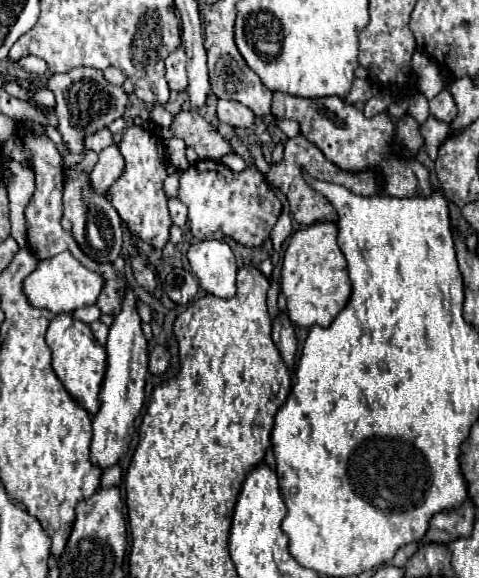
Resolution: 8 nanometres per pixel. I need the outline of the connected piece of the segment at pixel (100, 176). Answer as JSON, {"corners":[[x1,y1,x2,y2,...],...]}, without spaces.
{"corners":[[116,145,106,147,100,153,100,159,96,163,96,167,90,171,90,183,98,193,106,193,110,189,110,185,122,175,124,169,124,161,122,161,122,153,118,153]]}

